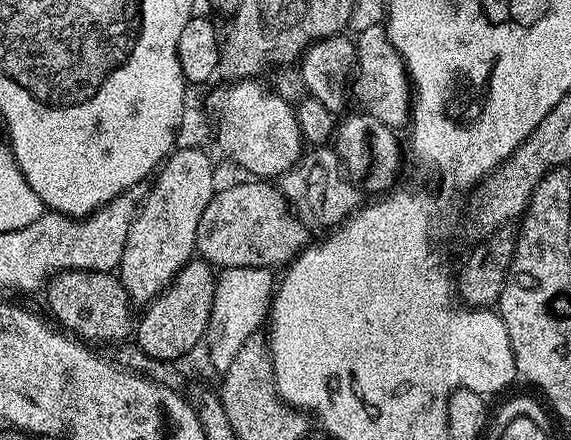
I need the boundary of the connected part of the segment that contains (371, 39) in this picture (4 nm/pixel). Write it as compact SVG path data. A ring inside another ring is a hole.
M384 24L370 26L370 30L362 30L355 37L356 62L354 65L354 88L356 84L356 100L369 116L378 118L387 128L400 130L407 125L412 111L414 89L408 79L408 71L404 69L404 60L398 50L390 42L388 29Z

